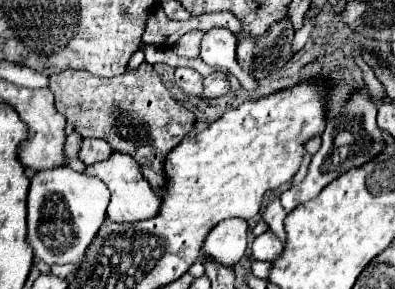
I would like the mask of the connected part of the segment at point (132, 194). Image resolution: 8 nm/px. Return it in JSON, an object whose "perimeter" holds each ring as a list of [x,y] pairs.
{"perimeter":[[[112,152],[106,160],[86,166],[84,172],[90,176],[98,176],[108,186],[112,198],[110,198],[110,204],[106,210],[106,218],[110,222],[138,222],[138,220],[146,220],[146,218],[152,218],[154,214],[158,214],[160,198],[150,188],[150,184],[142,178],[142,172],[138,170],[138,166],[134,166],[134,160],[130,156]]]}

